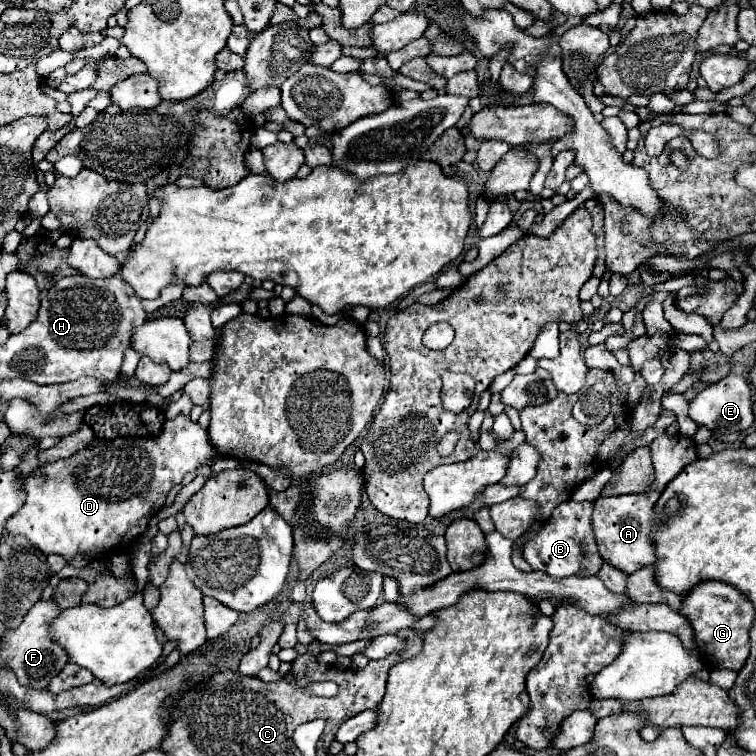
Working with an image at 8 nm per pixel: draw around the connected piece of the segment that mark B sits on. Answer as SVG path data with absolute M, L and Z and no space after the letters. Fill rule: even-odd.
M567 501L563 505L557 505L553 515L547 519L543 529L537 533L535 539L527 541L523 547L523 557L525 561L537 569L545 571L553 577L567 577L567 575L577 575L581 571L587 571L589 575L597 575L599 571L599 551L597 551L597 541L591 529L591 513L593 513L593 503L583 501ZM581 543L587 543L587 549L581 549Z

